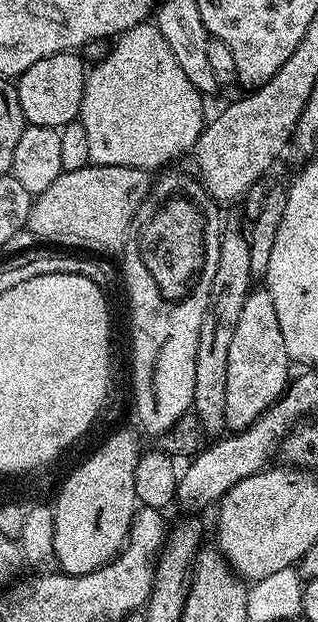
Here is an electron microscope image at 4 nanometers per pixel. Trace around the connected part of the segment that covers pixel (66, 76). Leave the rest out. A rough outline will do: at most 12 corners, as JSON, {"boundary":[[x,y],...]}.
{"boundary":[[76,52],[30,64],[16,82],[25,123],[80,117],[86,65]]}

